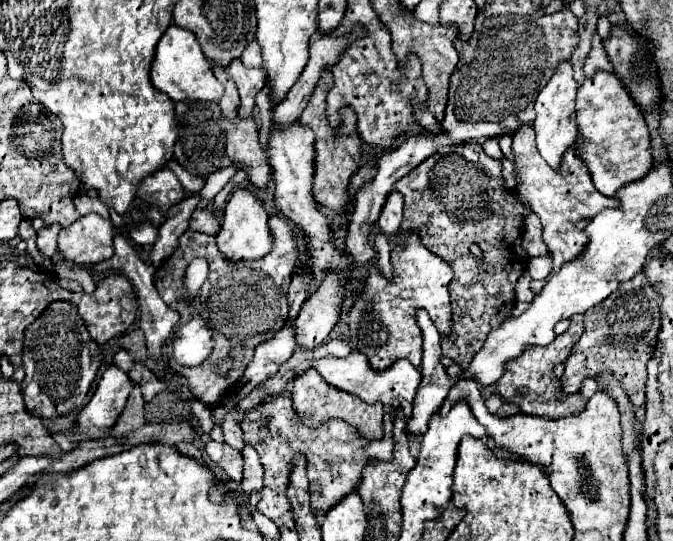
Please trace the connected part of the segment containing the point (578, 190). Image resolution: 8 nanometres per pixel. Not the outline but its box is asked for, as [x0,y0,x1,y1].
[512,124,618,278]

